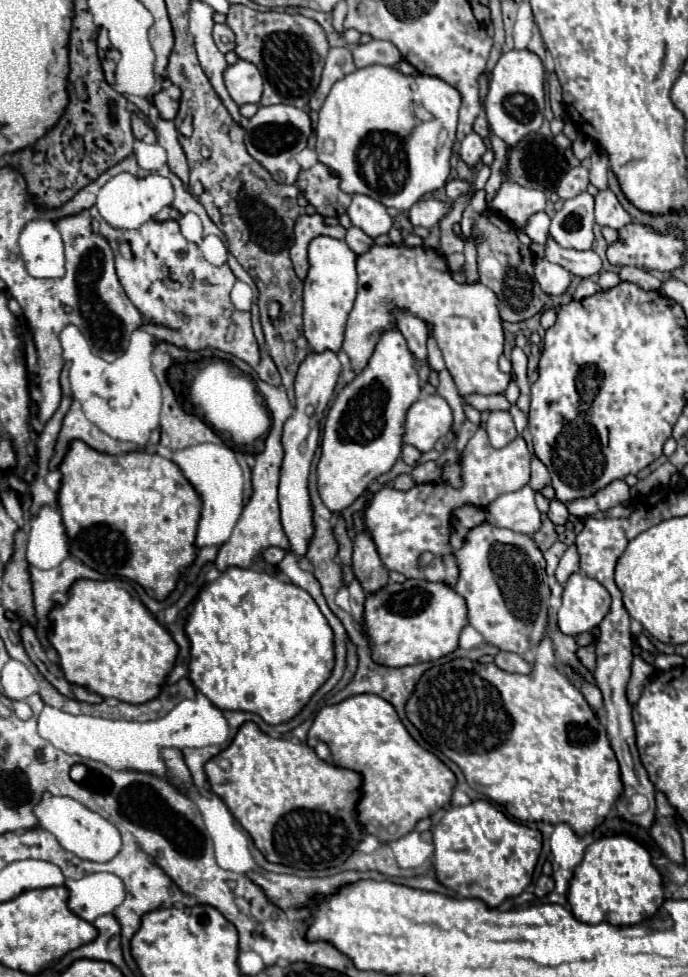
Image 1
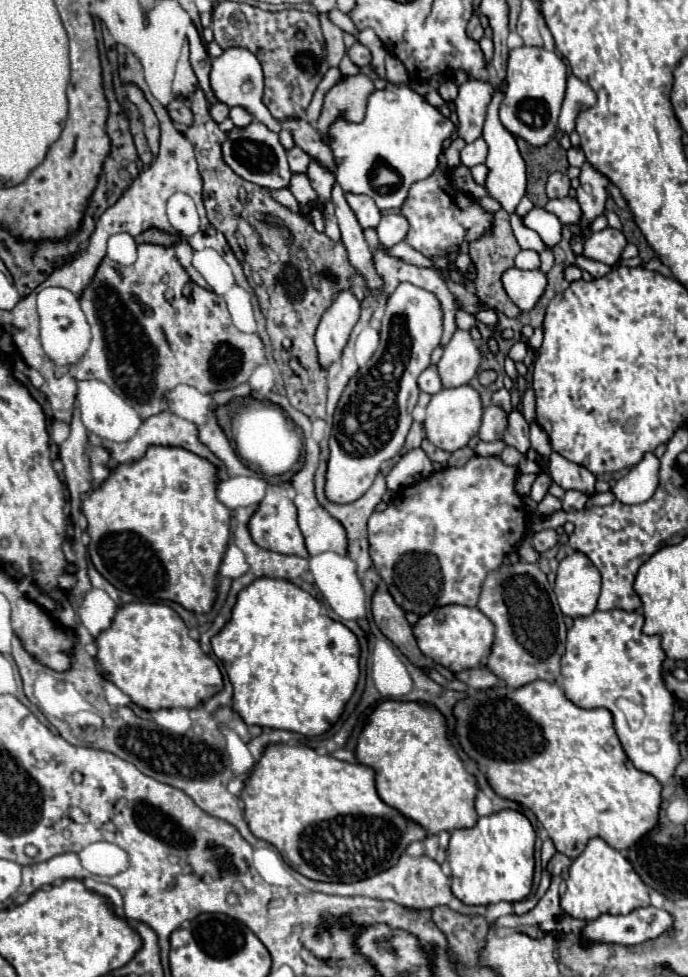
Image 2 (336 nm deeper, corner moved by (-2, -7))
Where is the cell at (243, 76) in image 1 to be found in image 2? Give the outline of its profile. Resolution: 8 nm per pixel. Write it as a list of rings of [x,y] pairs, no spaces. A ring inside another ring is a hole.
[[[232,47],[232,49],[226,49],[220,57],[212,59],[210,83],[212,83],[212,91],[214,91],[214,95],[216,95],[218,101],[226,103],[228,107],[242,107],[254,119],[258,119],[260,123],[264,123],[268,129],[272,129],[276,133],[280,131],[280,123],[270,115],[268,107],[262,103],[262,95],[264,95],[262,67],[260,67],[258,59],[254,55],[250,55],[250,51],[240,49],[240,47]]]

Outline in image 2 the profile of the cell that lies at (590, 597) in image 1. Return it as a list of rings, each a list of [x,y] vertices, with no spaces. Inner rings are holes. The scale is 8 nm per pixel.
[[[570,553],[560,561],[554,593],[564,615],[578,619],[596,611],[600,595],[600,575],[584,553]]]

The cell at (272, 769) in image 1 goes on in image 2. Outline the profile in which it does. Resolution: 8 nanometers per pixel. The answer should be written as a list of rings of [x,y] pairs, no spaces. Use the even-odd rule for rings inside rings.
[[[266,745],[260,761],[246,779],[240,799],[244,801],[244,817],[250,831],[258,839],[274,845],[290,867],[314,881],[354,883],[368,879],[390,869],[412,841],[426,837],[426,831],[418,823],[408,821],[378,797],[372,767],[320,755],[304,745]]]

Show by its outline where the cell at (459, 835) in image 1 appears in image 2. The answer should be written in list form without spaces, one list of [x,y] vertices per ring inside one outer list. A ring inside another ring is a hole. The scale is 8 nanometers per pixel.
[[[504,809],[498,813],[492,813],[488,817],[480,817],[478,823],[470,829],[456,829],[450,835],[450,845],[446,849],[446,859],[450,863],[452,875],[452,893],[466,905],[492,905],[500,901],[516,903],[528,897],[532,889],[532,875],[534,875],[534,829],[530,821],[520,813],[512,809]]]

